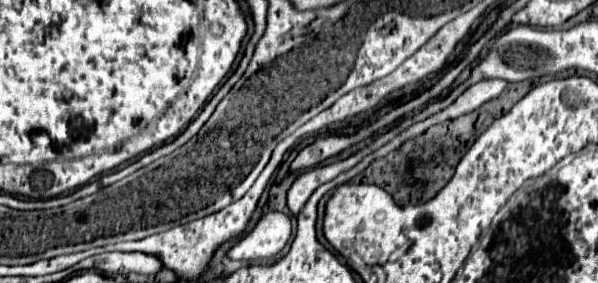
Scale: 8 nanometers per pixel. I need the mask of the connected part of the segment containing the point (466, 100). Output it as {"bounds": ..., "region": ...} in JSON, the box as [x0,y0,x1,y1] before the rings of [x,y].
{"bounds":[401,80,509,140],"region":[[[485,80],[485,82],[473,84],[469,90],[465,90],[465,94],[461,94],[461,98],[457,98],[457,102],[453,102],[445,110],[437,112],[435,116],[427,118],[425,122],[417,122],[417,126],[411,126],[409,130],[405,130],[405,134],[401,134],[401,138],[403,140],[417,138],[417,136],[425,134],[425,130],[435,126],[435,124],[441,124],[441,122],[447,122],[447,120],[455,120],[461,114],[467,114],[467,112],[473,112],[473,110],[481,108],[485,102],[497,98],[507,88],[507,84],[509,82],[505,82],[505,80]]]}

